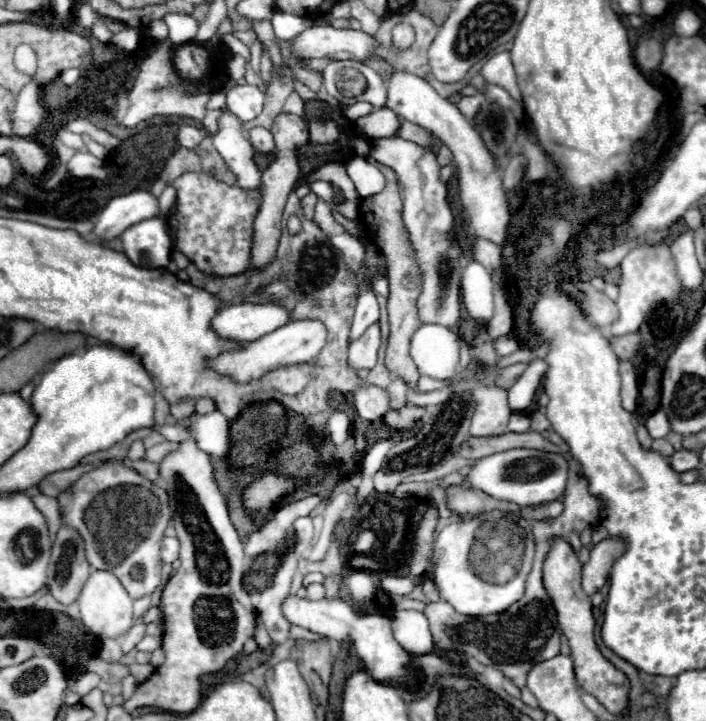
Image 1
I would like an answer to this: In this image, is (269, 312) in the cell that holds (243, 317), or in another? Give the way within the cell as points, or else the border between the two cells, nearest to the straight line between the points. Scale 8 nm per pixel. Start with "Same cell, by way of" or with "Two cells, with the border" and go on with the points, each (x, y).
Same cell, by way of (256, 318)

